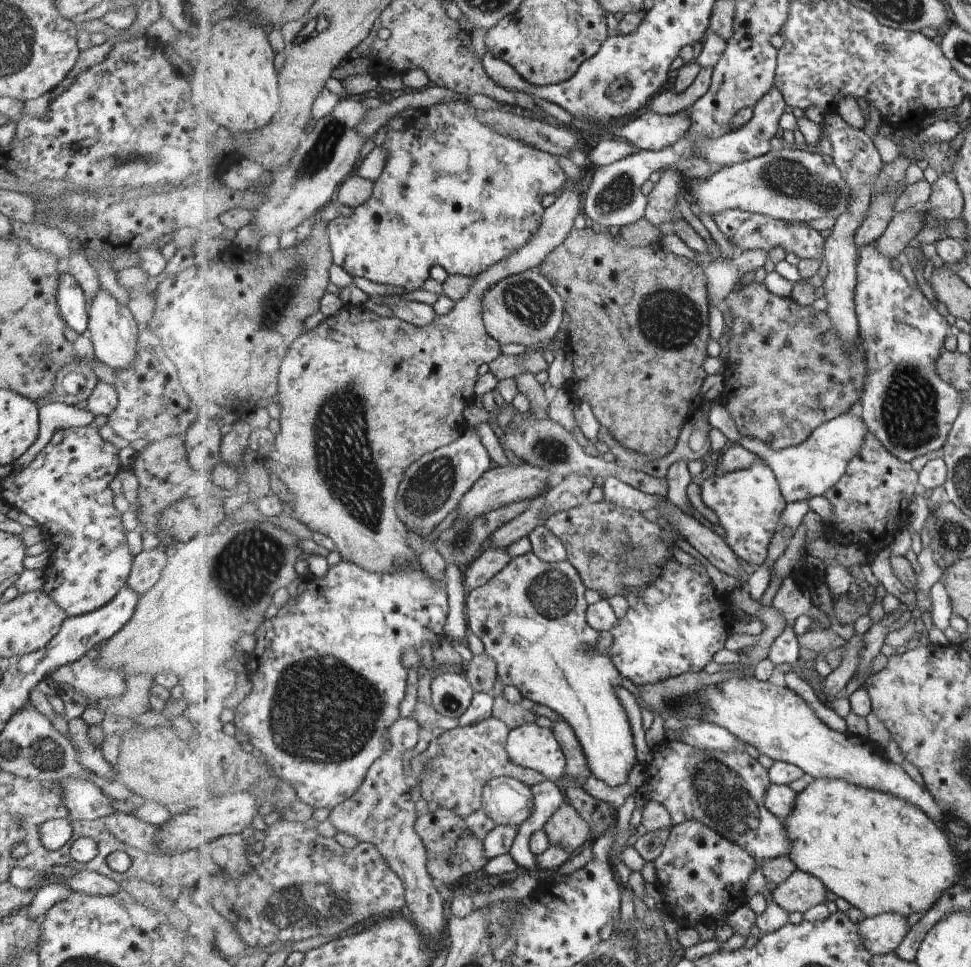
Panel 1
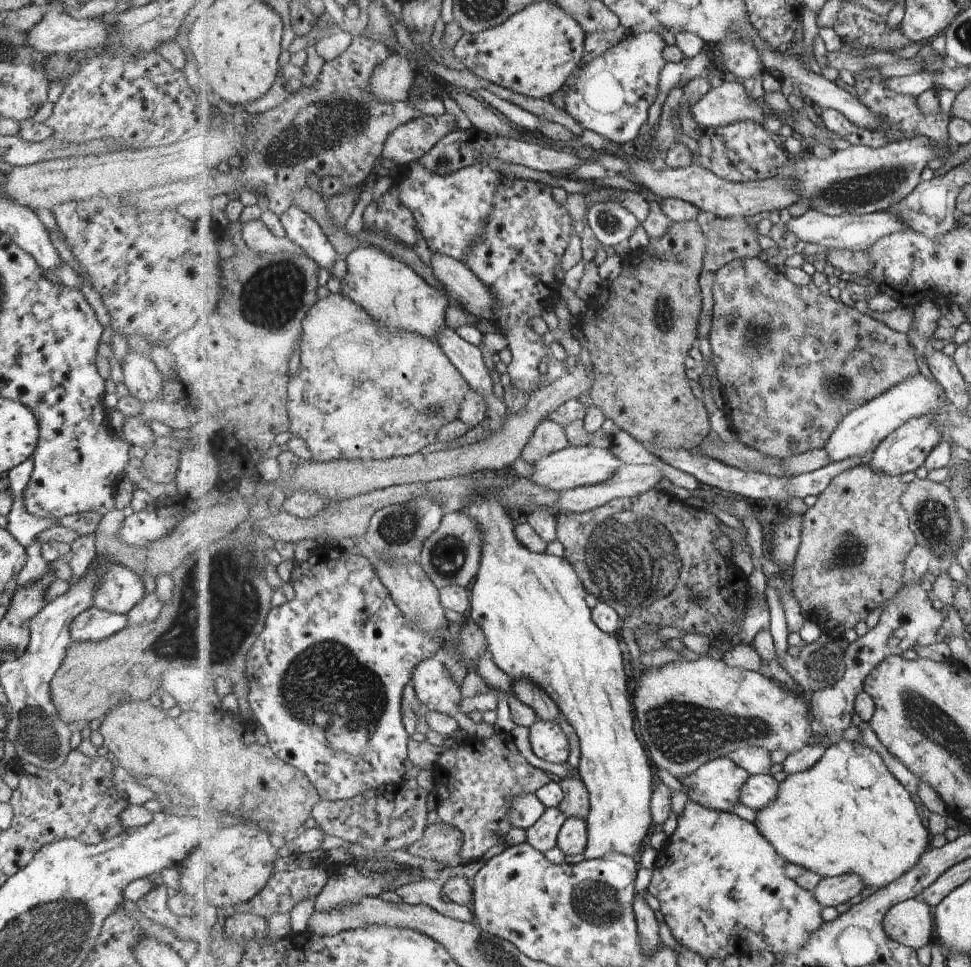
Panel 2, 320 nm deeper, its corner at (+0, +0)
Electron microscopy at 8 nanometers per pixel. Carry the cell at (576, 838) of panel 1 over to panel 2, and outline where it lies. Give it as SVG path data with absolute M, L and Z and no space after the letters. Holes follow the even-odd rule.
M573 770L558 781L564 790L564 799L559 808L568 818L579 817L587 821L590 815L590 792L585 781Z

